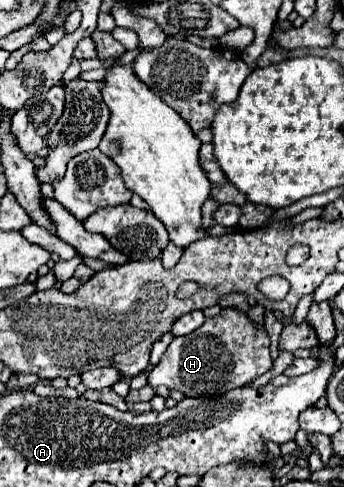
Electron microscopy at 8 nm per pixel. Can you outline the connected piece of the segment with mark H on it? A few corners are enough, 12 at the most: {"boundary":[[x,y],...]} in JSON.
{"boundary":[[226,307],[174,337],[152,387],[210,397],[270,367],[270,337]]}

